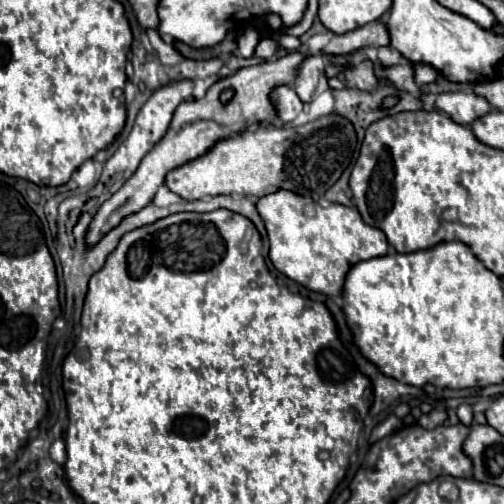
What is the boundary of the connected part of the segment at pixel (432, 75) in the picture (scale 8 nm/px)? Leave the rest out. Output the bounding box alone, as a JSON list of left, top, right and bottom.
[412,63,438,85]

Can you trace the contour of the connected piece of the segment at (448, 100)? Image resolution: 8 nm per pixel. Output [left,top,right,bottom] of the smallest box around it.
[434,93,490,125]

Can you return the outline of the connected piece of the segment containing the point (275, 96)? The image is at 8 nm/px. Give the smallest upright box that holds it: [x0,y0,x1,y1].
[270,85,302,123]

